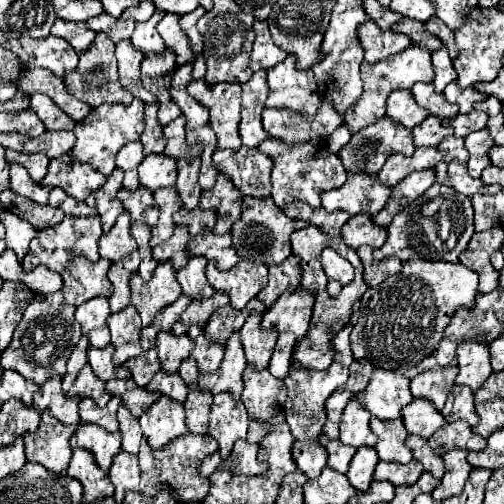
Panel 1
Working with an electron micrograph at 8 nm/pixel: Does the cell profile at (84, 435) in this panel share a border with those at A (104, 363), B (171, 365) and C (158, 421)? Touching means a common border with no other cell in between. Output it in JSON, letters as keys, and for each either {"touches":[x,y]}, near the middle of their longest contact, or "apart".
{"A":"apart","B":"apart","C":"apart"}

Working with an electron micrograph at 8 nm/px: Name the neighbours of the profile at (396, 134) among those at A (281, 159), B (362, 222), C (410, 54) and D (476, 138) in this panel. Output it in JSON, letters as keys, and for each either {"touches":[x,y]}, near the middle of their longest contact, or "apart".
{"A":{"touches":[341,163]},"B":"apart","C":{"touches":[369,125]},"D":"apart"}

